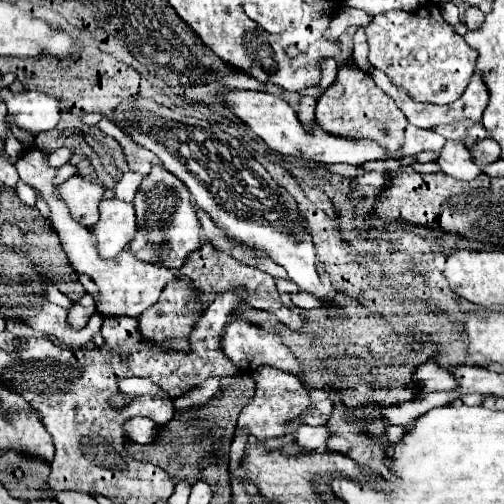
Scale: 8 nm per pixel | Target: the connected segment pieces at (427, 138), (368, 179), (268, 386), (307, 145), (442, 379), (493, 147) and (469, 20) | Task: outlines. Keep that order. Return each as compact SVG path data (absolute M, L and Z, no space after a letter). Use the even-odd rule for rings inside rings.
M412 124L406 126L406 142L402 148L404 156L412 156L424 150L432 150L432 152L440 152L444 146L444 138L432 130L422 130L416 128Z
M372 171L364 174L364 176L354 178L354 182L358 182L358 184L370 184L370 186L375 187L385 187L388 186L388 177L385 172Z
M258 368L258 372L252 372L250 376L256 382L256 392L250 404L242 408L238 426L248 430L258 440L264 440L270 436L286 436L290 432L288 426L310 408L308 388L296 376L278 372L278 368Z
M228 90L222 94L222 104L230 108L230 112L242 120L246 126L252 128L252 132L268 144L270 150L282 154L282 156L296 156L310 162L323 164L362 164L366 160L384 160L388 156L386 148L380 148L372 140L348 140L340 136L332 136L324 132L318 124L314 124L312 132L306 132L304 126L298 122L298 116L290 104L280 100L274 94L266 92L254 92L254 90Z
M431 359L417 368L412 379L425 393L450 391L456 388L456 382L449 371L441 368Z
M484 138L484 140L476 140L474 144L474 152L470 152L474 164L478 164L480 168L496 162L500 158L500 146L490 140L490 138Z
M470 6L466 10L466 14L464 14L464 24L468 26L468 30L478 28L478 24L482 24L482 20L484 20L484 14L478 8L474 8L474 6Z

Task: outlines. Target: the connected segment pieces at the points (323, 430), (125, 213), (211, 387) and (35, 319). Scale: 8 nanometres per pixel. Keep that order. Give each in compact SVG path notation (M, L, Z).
M300 426L298 432L294 434L296 436L296 444L306 448L306 450L318 450L318 448L324 448L326 440L330 438L330 428L326 426Z
M118 198L102 200L100 220L92 226L92 232L94 242L98 244L98 254L102 258L114 258L136 234L134 206Z
M212 378L212 380L204 382L204 384L200 384L200 386L196 386L188 394L176 398L174 406L176 406L176 410L186 410L186 408L192 408L192 406L202 406L218 392L220 392L220 382L218 382L218 378Z
M48 300L42 302L42 306L30 306L28 308L32 314L24 322L32 326L36 332L42 332L48 338L54 338L58 342L64 342L70 348L84 348L86 342L92 340L92 336L100 330L104 316L94 314L86 328L74 330L66 322L66 310L62 306L56 306Z

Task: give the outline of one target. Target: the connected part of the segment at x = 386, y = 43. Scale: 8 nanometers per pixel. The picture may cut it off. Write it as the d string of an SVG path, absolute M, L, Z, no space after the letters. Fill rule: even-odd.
M426 4L414 12L390 10L378 14L366 26L366 36L370 64L382 70L394 86L406 90L416 102L450 104L462 96L474 74L478 52L474 52L474 48L444 22L440 8L434 4Z

